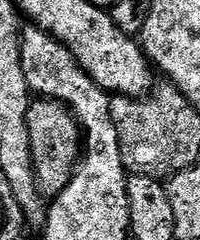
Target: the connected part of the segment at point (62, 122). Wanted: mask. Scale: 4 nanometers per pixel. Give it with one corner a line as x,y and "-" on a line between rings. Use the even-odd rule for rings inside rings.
50,98
34,100
26,116
26,135
30,141
30,163
34,166
38,189
46,196
59,194
74,172
76,155
80,150
78,119
62,102
54,102

